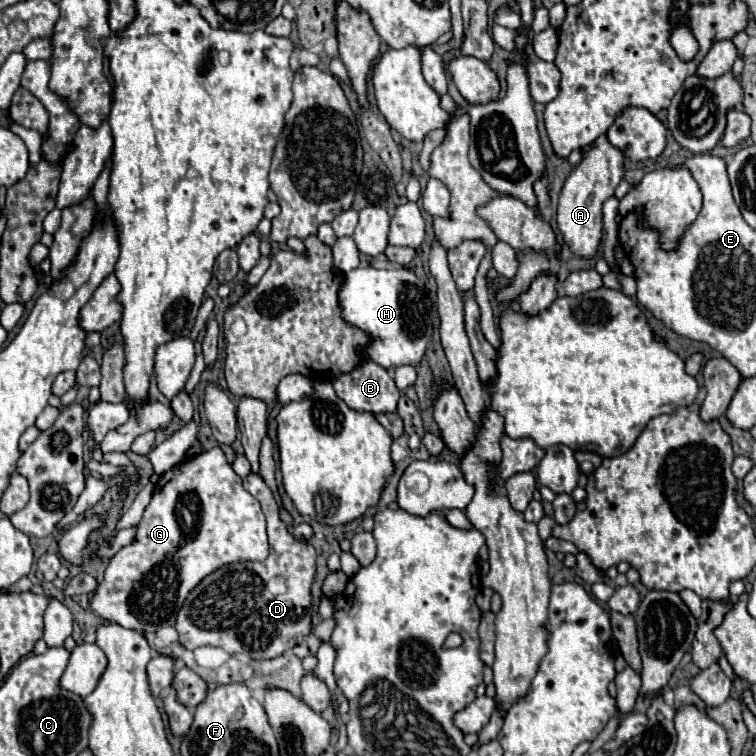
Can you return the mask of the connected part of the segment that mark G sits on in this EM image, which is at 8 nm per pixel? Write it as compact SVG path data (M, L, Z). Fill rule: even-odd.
M217 446L209 452L187 458L183 464L177 464L159 476L151 504L139 522L135 540L129 546L123 546L111 558L105 570L105 578L89 602L89 610L99 618L119 624L127 630L143 634L157 632L163 626L175 626L177 612L183 606L187 594L219 566L243 560L265 560L267 554L269 542L261 504L243 488L241 478L235 474L235 470L225 460L223 450Z

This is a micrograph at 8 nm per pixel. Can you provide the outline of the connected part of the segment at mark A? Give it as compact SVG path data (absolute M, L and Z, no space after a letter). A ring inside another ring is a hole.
M599 136L595 142L583 148L583 160L569 174L559 196L557 206L557 226L563 234L565 244L573 254L591 258L597 254L601 236L603 236L603 202L613 196L617 184L625 176L625 154L615 148L607 136Z

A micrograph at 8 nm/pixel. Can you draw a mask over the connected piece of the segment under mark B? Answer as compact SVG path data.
M365 362L355 372L337 376L333 386L337 396L353 410L373 414L397 410L399 388L391 374L375 362Z

